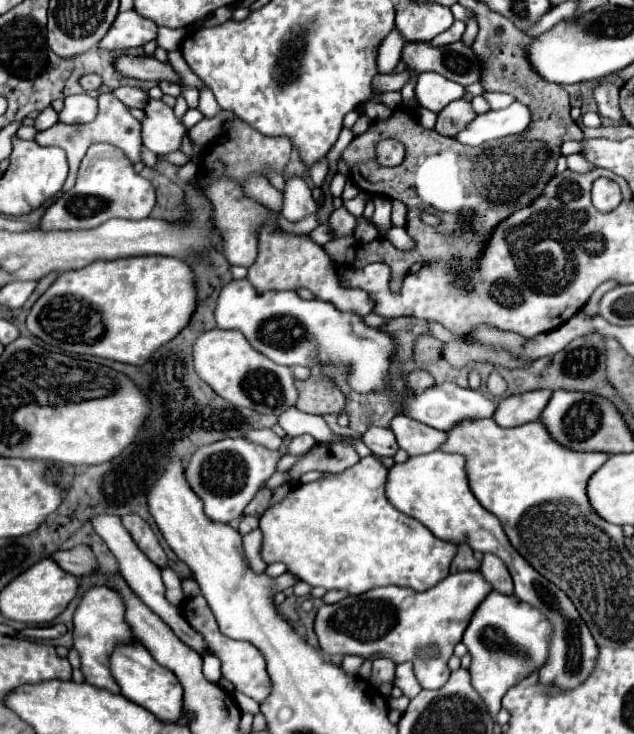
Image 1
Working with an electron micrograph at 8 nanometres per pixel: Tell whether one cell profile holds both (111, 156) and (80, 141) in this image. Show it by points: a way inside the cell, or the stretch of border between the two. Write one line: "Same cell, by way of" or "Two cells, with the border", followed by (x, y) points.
Two cells, with the border (81, 163), (88, 149), (95, 144), (110, 144), (118, 147), (131, 160)

